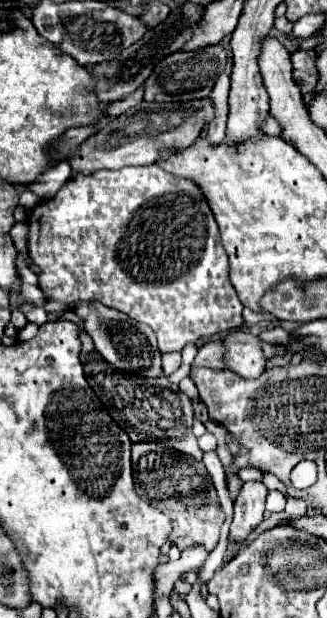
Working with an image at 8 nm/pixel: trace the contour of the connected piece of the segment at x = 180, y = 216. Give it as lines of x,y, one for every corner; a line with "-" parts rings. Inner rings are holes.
159,165
153,167
123,167
123,169
103,169
103,171
95,171
95,173
75,173
59,191
57,195
53,195
51,199
41,201
39,205
35,205
29,211
29,219
27,219
27,251
29,257
41,267
41,279
39,285
41,289
47,293
49,299
55,301
63,301
65,305
73,305
79,299
97,299
107,307
113,307
117,311
127,313
131,319
137,319
139,323
149,325
159,341
159,349
163,353
169,351
181,351
185,345
189,343
197,343
201,337
211,337
215,333
225,333
231,329
241,327
243,317
243,303
237,297
237,291
231,287
229,281
229,261
227,261
227,253
221,245
219,239
219,229
213,217
213,211
203,195
203,191
199,189
197,183
193,183
191,179
183,179
177,175
171,175
167,171
163,171

